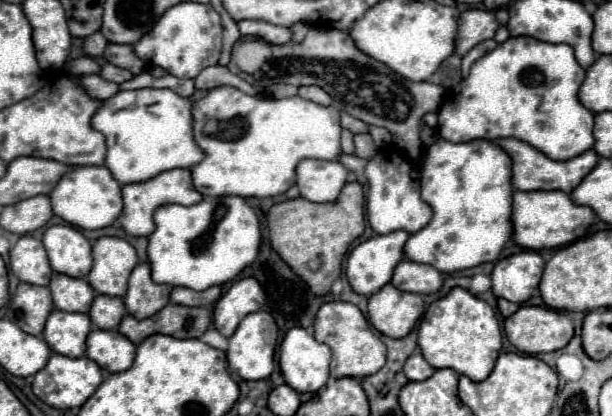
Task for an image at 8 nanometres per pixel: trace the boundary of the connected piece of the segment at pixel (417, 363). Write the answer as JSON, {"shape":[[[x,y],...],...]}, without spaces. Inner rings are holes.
{"shape":[[[421,353],[411,355],[411,357],[407,359],[403,371],[405,371],[405,375],[409,377],[409,381],[423,381],[423,379],[429,379],[429,377],[435,373],[435,369],[423,359]]]}

